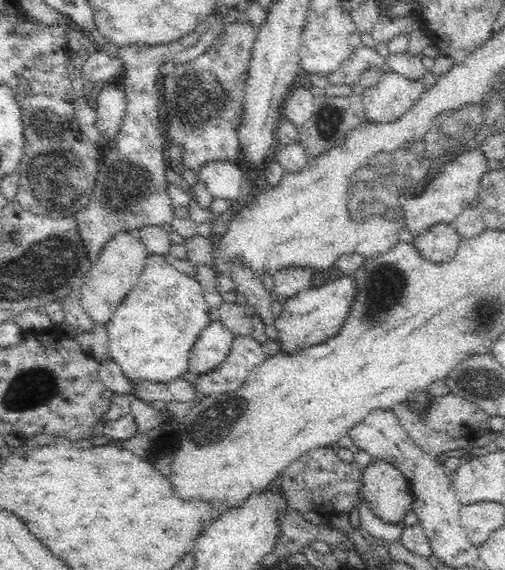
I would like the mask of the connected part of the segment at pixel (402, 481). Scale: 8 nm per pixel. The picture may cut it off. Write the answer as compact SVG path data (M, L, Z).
M373 459L363 468L361 480L364 499L380 520L399 524L403 522L407 512L413 511L414 493L412 493L408 479L402 475L402 471L396 468L396 465L384 459Z

